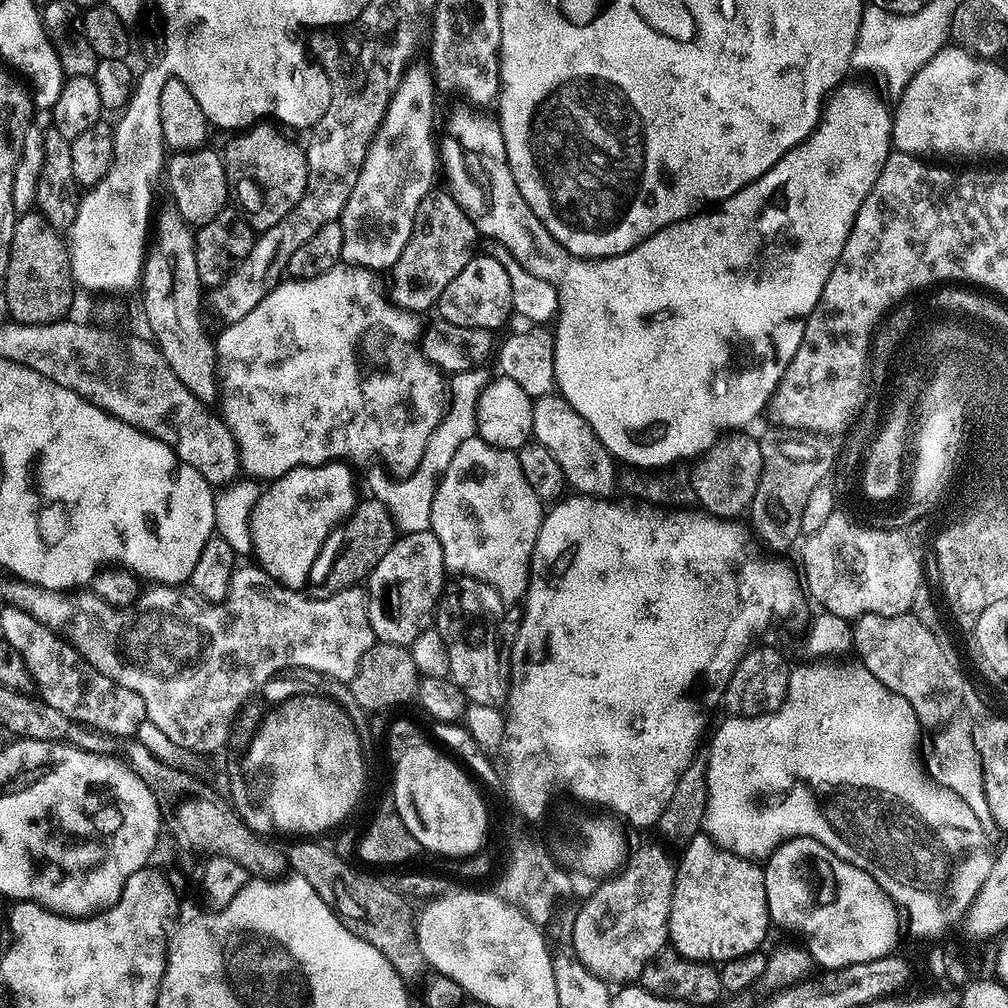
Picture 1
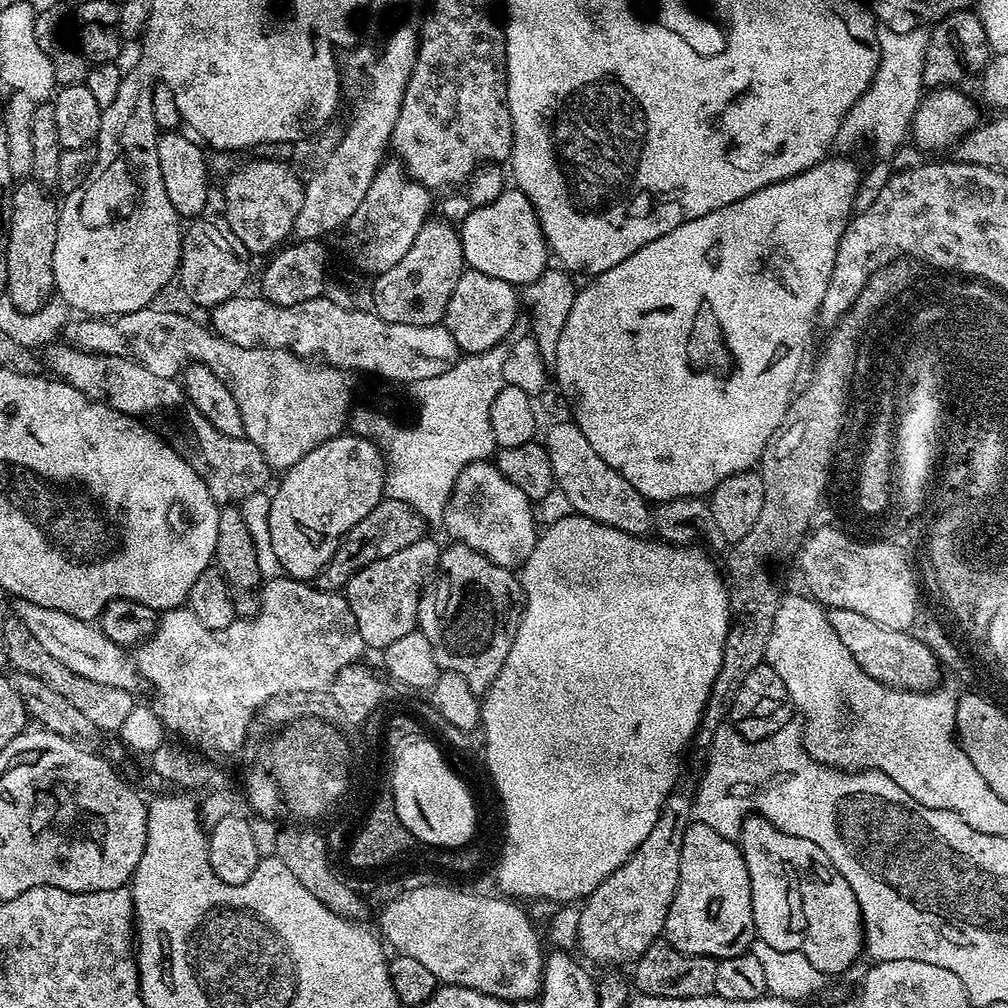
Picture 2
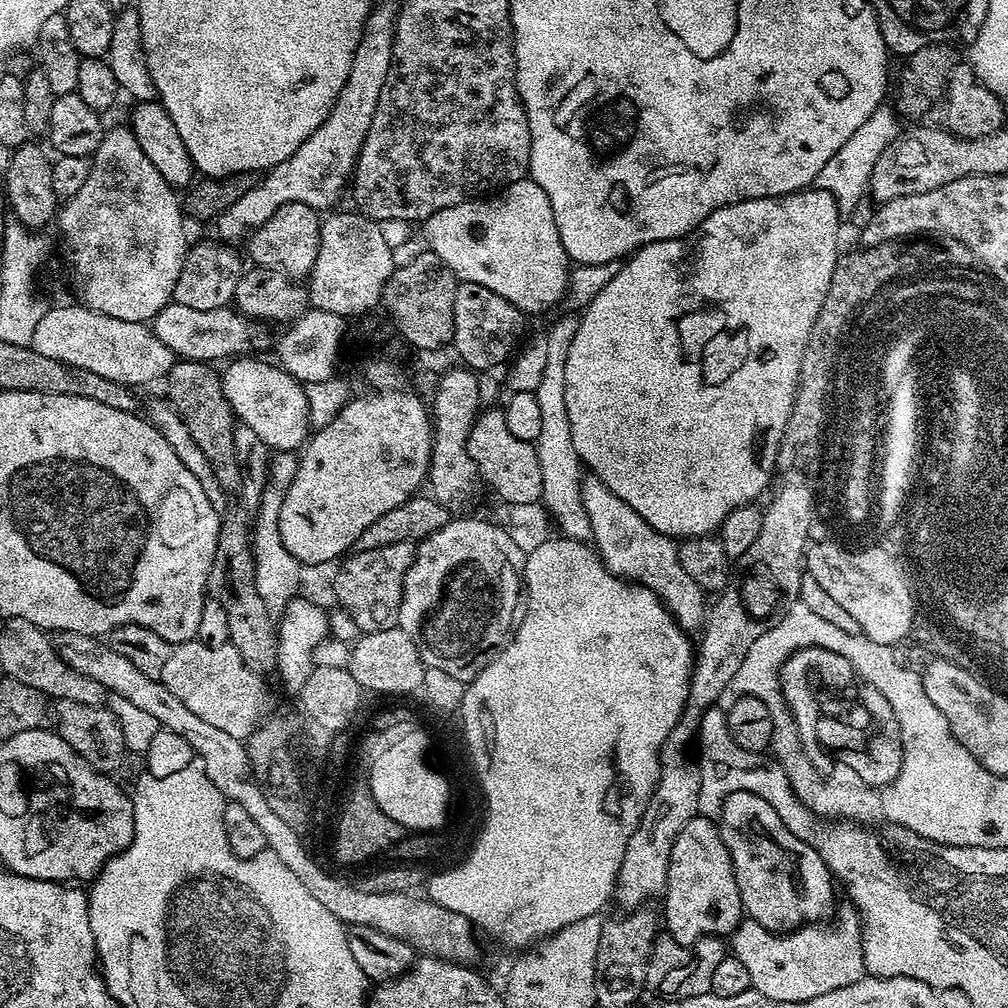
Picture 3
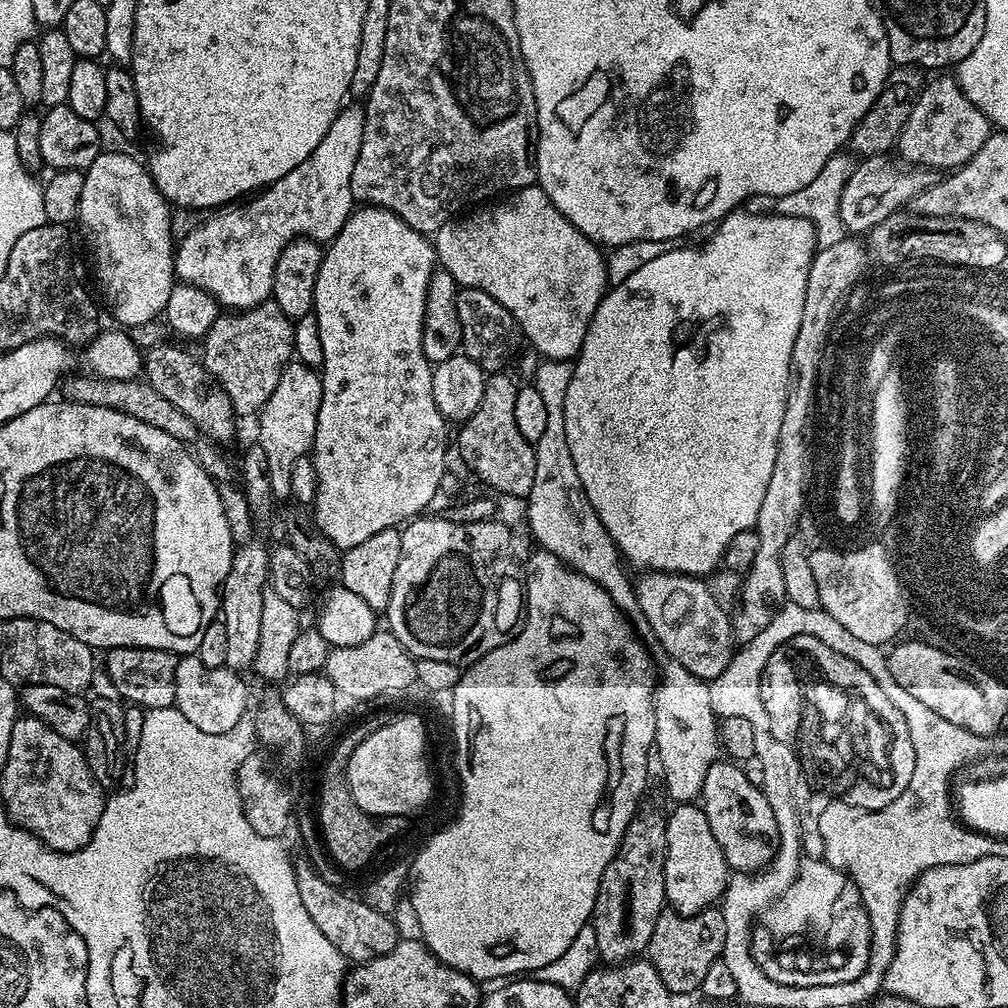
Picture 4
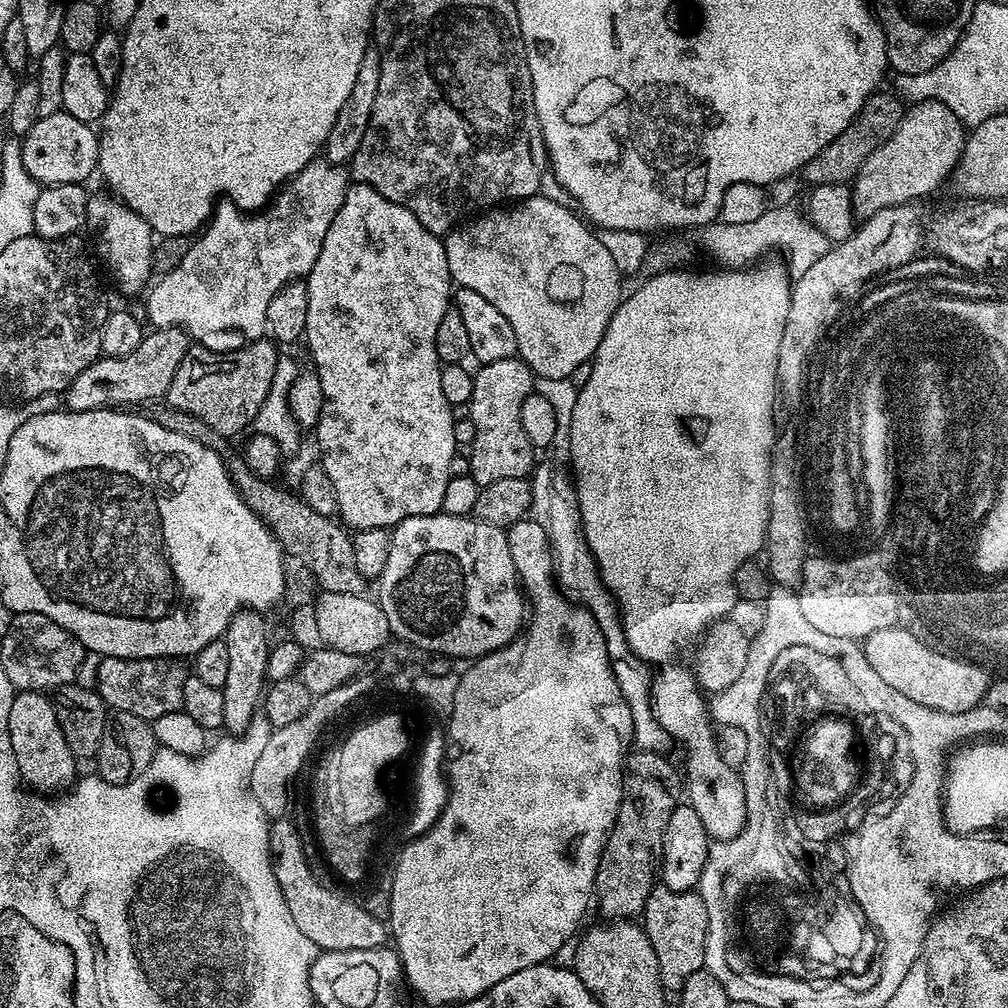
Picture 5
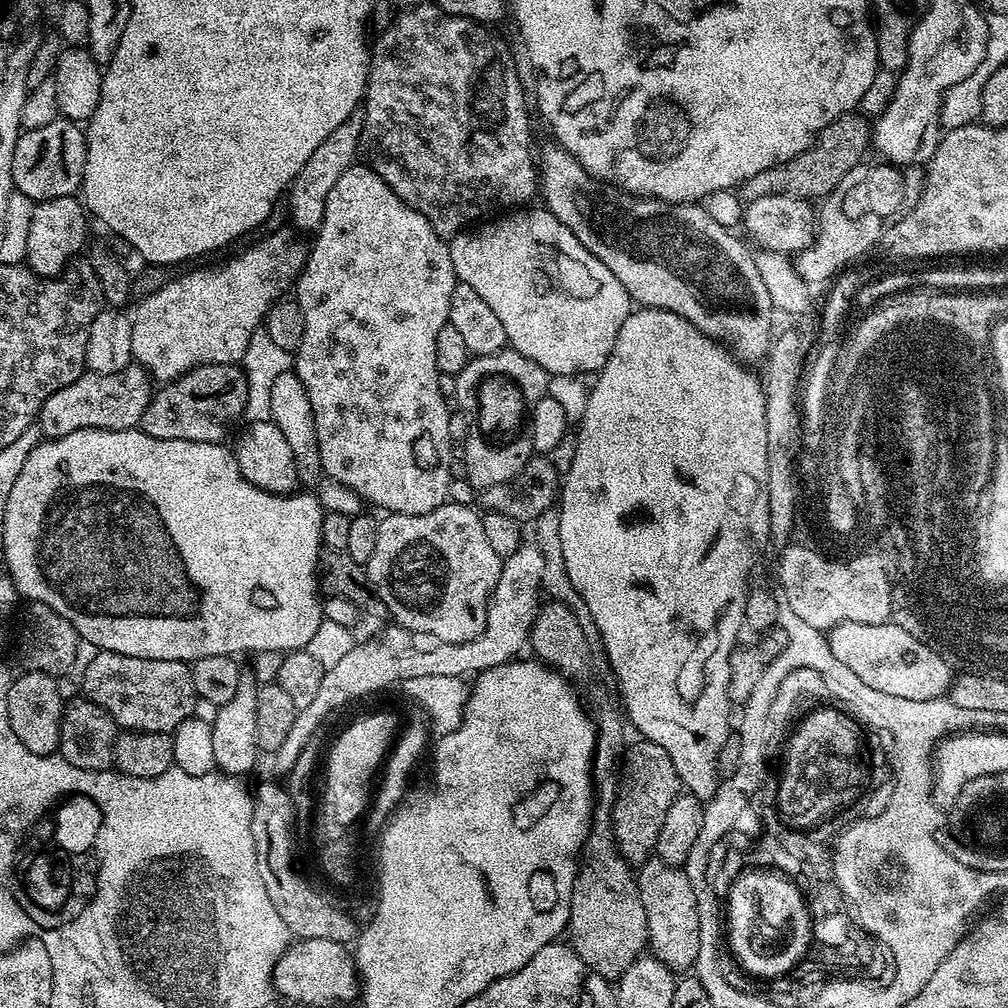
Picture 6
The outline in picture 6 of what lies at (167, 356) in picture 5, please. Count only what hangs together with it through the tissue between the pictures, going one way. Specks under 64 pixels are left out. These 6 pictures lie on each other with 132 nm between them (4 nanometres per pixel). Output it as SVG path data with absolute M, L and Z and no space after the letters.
M129 366L114 374L98 374L85 370L70 386L62 386L58 394L50 394L40 407L38 428L48 438L74 434L74 430L101 428L126 430L139 425L142 414L152 401L153 381L139 366Z

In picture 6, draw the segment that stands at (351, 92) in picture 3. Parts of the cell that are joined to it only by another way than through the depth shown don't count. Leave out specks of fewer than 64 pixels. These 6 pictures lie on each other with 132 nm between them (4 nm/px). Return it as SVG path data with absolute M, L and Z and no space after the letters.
M276 232L213 268L196 268L177 280L176 277L169 279L162 290L143 297L137 303L140 305L136 313L131 313L130 346L133 361L156 382L176 380L200 364L240 364L253 332L263 325L264 317L272 305L287 293L284 291L287 288L289 291L290 285L304 269L305 259L306 244L284 232Z

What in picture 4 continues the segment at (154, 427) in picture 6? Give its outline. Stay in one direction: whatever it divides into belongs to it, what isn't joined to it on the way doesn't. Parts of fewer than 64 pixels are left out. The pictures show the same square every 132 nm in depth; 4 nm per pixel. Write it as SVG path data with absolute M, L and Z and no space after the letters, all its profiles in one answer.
M265 302L217 316L214 326L202 337L204 369L220 385L226 398L230 398L237 417L255 417L270 394L274 394L285 364L294 356L293 325L294 321L275 302Z

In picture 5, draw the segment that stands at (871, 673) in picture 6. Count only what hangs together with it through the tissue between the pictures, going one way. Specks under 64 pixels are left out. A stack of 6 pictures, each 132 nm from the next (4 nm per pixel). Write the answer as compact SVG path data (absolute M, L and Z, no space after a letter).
M904 626L878 630L864 637L862 647L864 660L874 666L878 678L882 678L886 686L894 686L898 694L906 694L910 702L918 702L918 706L942 710L946 714L962 714L984 704L990 683L989 673L978 665L952 663L952 660L944 660L944 656L928 652L928 648L920 648L912 636L904 636Z

